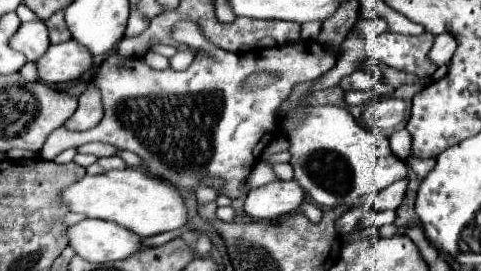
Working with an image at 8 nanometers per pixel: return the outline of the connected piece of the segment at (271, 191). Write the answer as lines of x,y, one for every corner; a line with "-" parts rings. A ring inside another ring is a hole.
295,179
273,181
247,193
245,213
253,219
279,219
283,215
297,213
303,201
305,191

